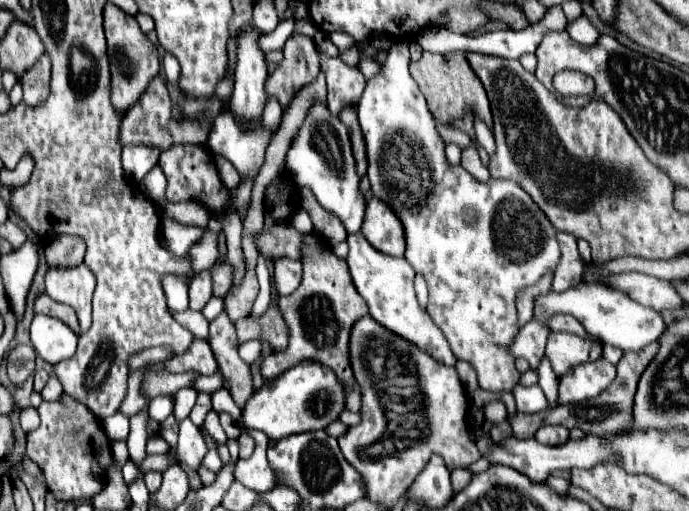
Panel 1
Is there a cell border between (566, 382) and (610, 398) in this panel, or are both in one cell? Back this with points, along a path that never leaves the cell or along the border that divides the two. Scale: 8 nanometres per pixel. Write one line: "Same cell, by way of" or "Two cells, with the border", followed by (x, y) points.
Two cells, with the border (559, 405), (578, 404), (578, 402), (599, 396), (616, 379), (617, 368), (615, 365)

